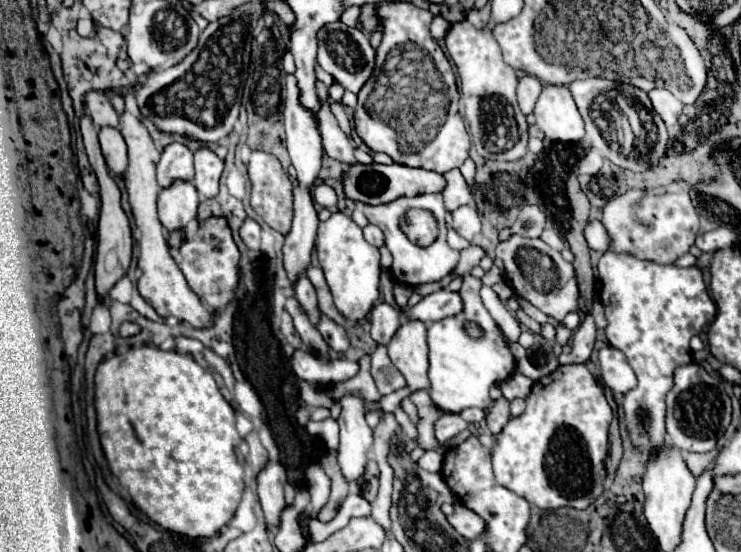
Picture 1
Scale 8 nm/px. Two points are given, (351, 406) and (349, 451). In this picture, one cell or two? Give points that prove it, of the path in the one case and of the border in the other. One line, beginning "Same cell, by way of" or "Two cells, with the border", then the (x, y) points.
Same cell, by way of (352, 429)

